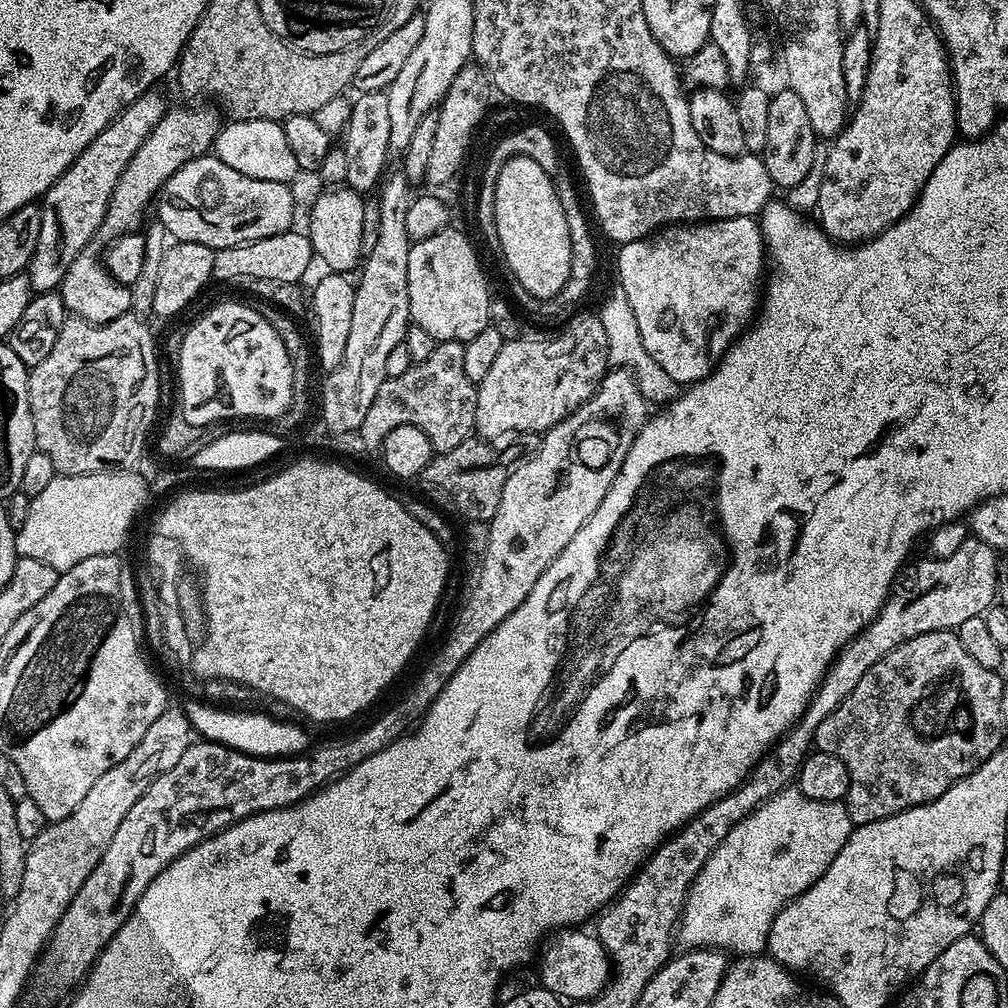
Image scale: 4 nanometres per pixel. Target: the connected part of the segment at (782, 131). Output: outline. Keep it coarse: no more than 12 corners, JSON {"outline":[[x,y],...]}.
{"outline":[[771,93],[762,159],[777,189],[798,186],[818,154],[806,106]]}

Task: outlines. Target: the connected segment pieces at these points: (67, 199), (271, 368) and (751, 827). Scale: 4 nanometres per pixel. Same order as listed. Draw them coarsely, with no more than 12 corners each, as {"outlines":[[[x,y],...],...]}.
{"outlines":[[[142,93],[44,193],[26,269],[57,291],[122,170],[169,111]],[[216,304],[180,344],[186,422],[280,417],[293,356],[260,310]],[[789,786],[688,887],[678,940],[745,956],[853,827]]]}

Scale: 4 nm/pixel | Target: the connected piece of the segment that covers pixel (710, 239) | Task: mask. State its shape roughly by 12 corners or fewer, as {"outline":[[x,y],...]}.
{"outline":[[760,221],[619,245],[646,354],[704,380],[753,323]]}

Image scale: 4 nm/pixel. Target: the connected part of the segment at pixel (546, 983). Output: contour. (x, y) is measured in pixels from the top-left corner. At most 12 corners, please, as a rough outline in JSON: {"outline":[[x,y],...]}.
{"outline":[[591,931],[549,939],[539,983],[568,1002],[608,987],[613,961]]}

